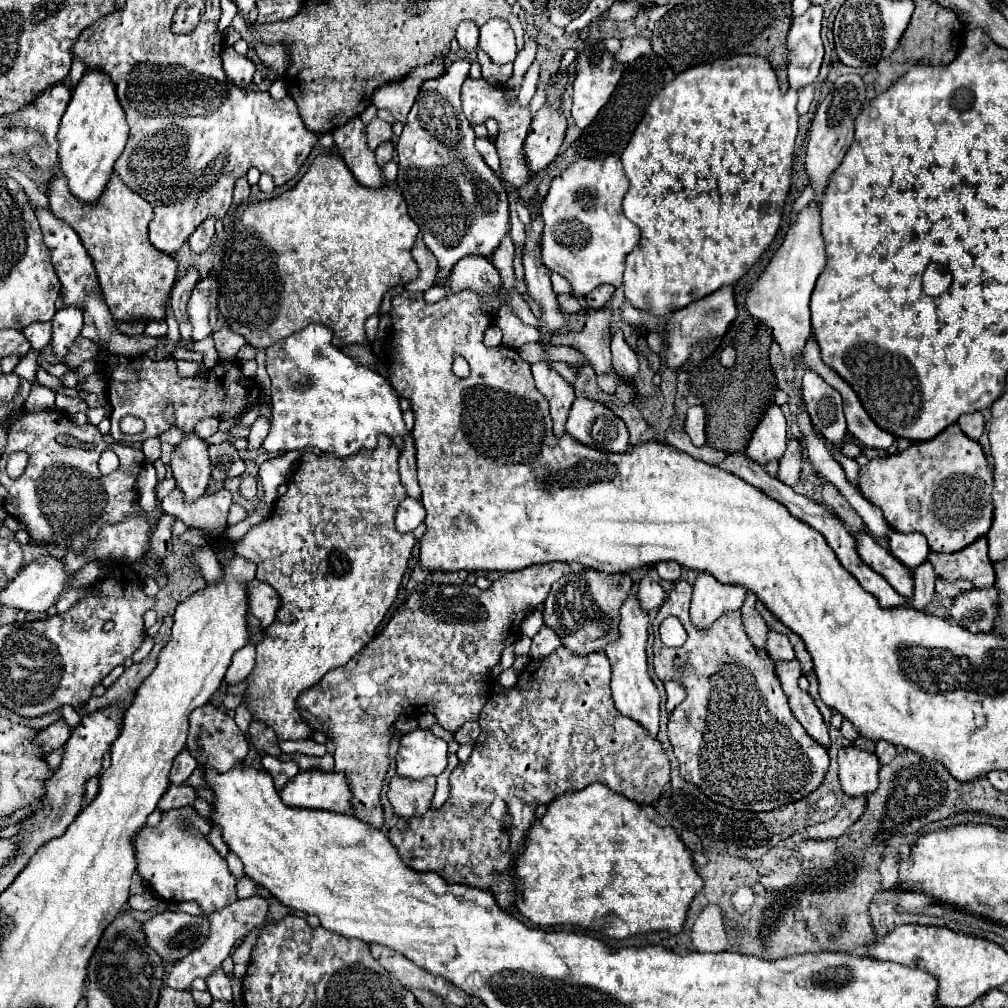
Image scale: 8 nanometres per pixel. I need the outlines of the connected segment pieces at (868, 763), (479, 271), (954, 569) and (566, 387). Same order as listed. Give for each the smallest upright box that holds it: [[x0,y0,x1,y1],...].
[[838,746,880,798],[446,256,500,312],[928,536,994,588],[532,362,576,438]]

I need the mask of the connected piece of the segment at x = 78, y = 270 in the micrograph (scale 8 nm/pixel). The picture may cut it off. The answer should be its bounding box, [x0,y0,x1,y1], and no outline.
[30,202,98,306]

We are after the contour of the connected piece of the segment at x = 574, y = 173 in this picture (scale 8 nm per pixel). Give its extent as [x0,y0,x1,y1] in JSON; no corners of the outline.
[540,156,640,296]

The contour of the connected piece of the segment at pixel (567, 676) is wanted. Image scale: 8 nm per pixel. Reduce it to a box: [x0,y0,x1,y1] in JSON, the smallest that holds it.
[388,648,670,910]

